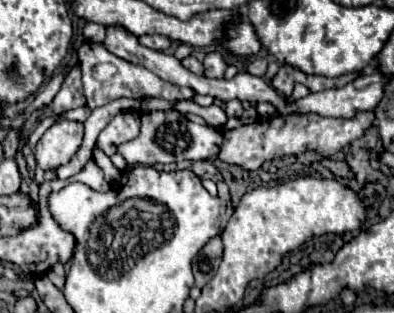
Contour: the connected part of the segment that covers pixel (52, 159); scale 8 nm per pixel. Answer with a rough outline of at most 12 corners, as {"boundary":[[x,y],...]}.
{"boundary":[[57,120],[37,142],[41,170],[67,164],[83,124]]}

